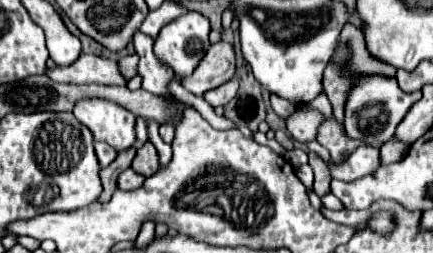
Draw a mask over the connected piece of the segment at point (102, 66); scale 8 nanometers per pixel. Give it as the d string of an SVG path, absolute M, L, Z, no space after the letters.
M81 53L77 61L71 65L57 65L53 69L47 69L45 75L59 83L97 83L97 85L125 85L125 77L119 73L117 61L97 55L85 55Z

